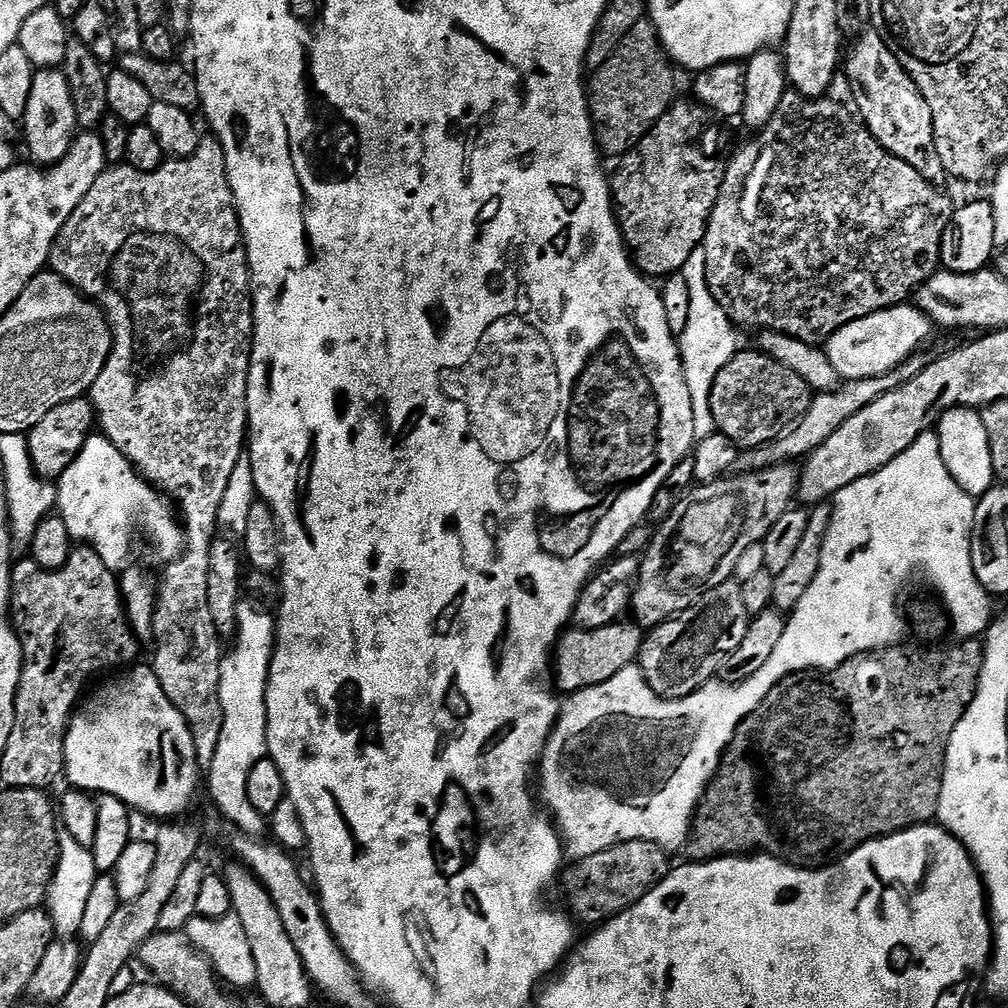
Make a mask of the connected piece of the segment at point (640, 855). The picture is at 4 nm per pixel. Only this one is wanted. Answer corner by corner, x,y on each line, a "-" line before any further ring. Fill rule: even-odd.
645,840
622,842
598,854
579,857
575,861
577,864
572,869
569,867
562,876
564,896
569,904
567,907
577,921
585,920
592,924
588,926
599,926
611,916
622,914
634,906
654,885
662,882
670,871
668,860
669,853
662,846

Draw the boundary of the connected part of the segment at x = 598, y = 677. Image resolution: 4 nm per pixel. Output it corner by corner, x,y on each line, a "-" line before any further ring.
624,623
607,624
601,628
577,627
576,632
568,630
561,635
554,649
555,687
561,693
581,692
584,688
610,682
610,678
614,678
618,670
626,670
626,666
639,661
645,633
635,623

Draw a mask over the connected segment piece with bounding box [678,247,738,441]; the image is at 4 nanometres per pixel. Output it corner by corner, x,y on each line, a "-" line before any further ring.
703,247
690,254
690,262
686,262
682,274
690,286
690,322
686,322
686,330
678,338
680,361
684,367
686,390
690,390
690,406
694,406
694,434
697,441
702,441
717,432
714,410
710,410
710,394
714,390
714,378
718,378
722,366
726,366
726,362
733,360
737,354
737,329
726,310
718,306
714,294
710,294

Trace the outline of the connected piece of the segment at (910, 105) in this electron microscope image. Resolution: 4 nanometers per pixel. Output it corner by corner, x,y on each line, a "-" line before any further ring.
876,30
861,32
855,37
852,53
849,56
847,53
846,75
852,83
852,93
870,134
874,134
878,143
890,154
902,158
902,162
914,166
924,180
939,185
946,173
934,146
934,118
930,114
930,106
926,98
922,98
910,74
900,65
898,58
894,58
893,45
887,44
880,35

